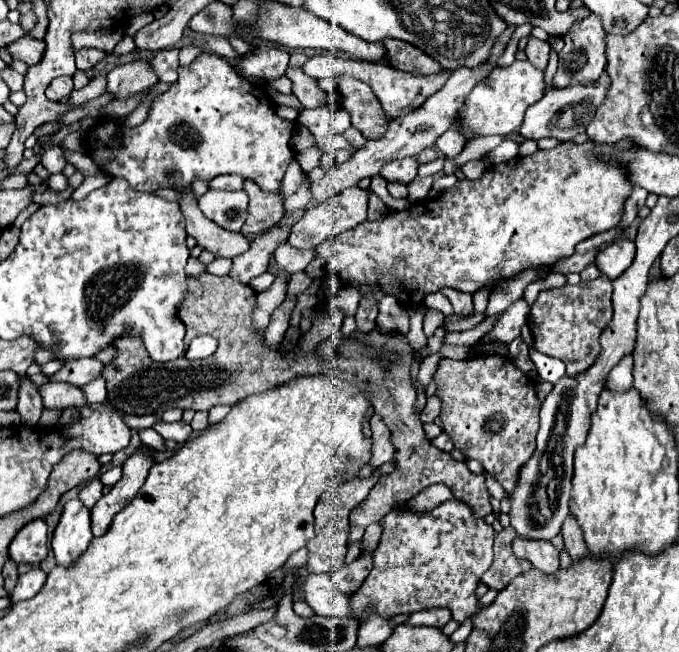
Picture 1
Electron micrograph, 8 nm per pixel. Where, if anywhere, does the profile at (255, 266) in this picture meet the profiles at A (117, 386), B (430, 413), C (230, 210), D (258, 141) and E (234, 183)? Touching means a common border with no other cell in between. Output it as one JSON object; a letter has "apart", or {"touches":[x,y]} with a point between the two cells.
{"A":{"touches":[236,280]},"B":"apart","C":"apart","D":"apart","E":"apart"}

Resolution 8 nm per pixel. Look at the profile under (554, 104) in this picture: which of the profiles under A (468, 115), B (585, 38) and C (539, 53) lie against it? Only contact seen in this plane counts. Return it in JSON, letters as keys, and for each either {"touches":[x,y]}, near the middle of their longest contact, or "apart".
{"A":{"touches":[529,107]},"B":{"touches":[579,82]},"C":"apart"}

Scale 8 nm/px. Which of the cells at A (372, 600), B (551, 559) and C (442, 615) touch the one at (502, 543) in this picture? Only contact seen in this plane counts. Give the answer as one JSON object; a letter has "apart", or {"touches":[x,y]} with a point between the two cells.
{"A":{"touches":[493,559]},"B":{"touches":[516,555]},"C":"apart"}

